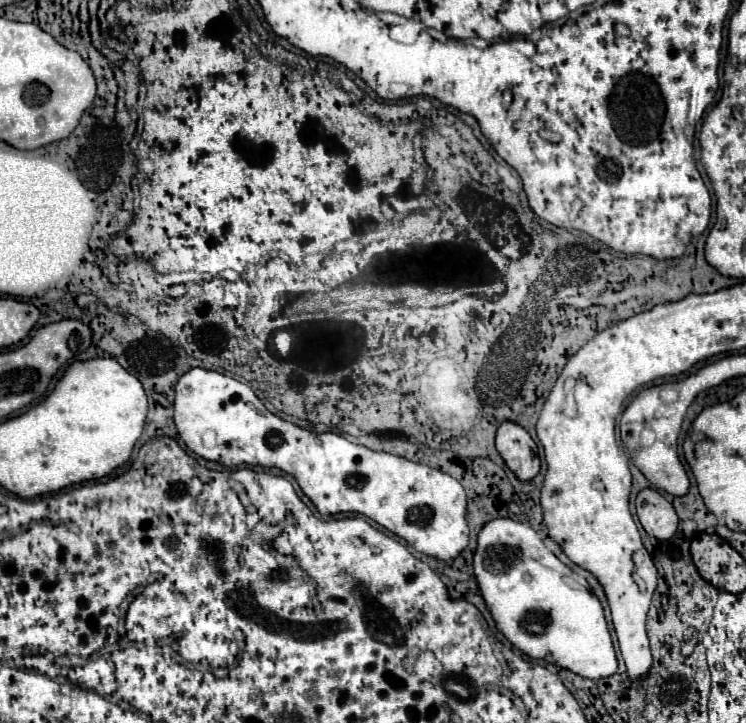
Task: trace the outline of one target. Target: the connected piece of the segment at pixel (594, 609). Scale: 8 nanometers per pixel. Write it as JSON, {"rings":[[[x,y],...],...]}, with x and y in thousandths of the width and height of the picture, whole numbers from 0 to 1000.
{"rings":[[[664,716],[653,722],[639,741],[639,761],[634,766],[634,788],[642,819],[664,858],[666,871],[701,905],[739,916],[749,924],[765,927],[782,938],[803,941],[824,932],[827,910],[819,877],[811,860],[803,830],[792,822],[787,802],[771,794],[763,783],[749,777],[728,752],[723,739],[704,722],[685,716]]]}

